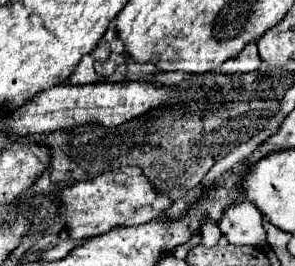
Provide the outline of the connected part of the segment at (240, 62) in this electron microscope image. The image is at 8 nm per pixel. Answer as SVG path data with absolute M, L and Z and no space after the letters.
M249 43L239 55L231 57L221 65L221 73L251 73L261 65L261 57L257 53L257 45Z

